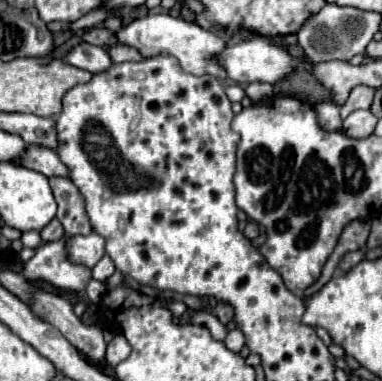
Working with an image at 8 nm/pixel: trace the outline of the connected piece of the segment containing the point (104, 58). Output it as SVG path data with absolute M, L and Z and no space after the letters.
M81 42L75 48L71 48L65 56L65 62L75 66L75 68L87 70L91 74L103 72L113 64L109 54L101 46L93 46L93 44L87 44L87 42Z

